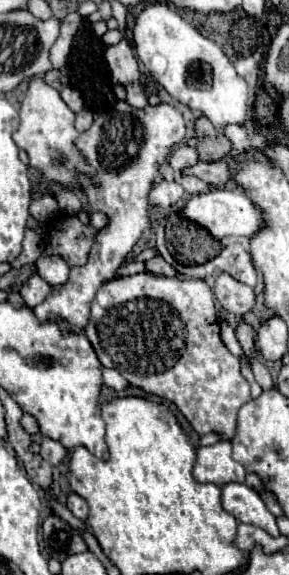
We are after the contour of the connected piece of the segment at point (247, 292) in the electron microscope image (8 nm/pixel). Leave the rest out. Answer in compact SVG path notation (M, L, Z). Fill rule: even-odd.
M221 274L215 280L215 298L219 300L219 304L237 316L243 316L245 312L249 312L255 304L255 294L253 288L237 282L235 278L231 278L229 274Z

